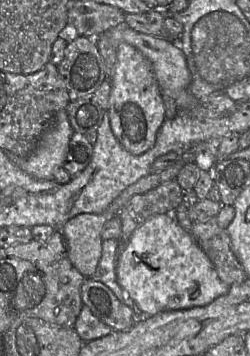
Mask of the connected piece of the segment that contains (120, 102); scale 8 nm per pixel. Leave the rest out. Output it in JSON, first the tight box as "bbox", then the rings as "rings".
{"bbox":[108,43,166,155],"rings":[[[120,43],[116,47],[116,53],[108,109],[111,129],[129,153],[140,155],[153,146],[166,119],[163,97],[151,62],[137,48],[128,43]]]}

